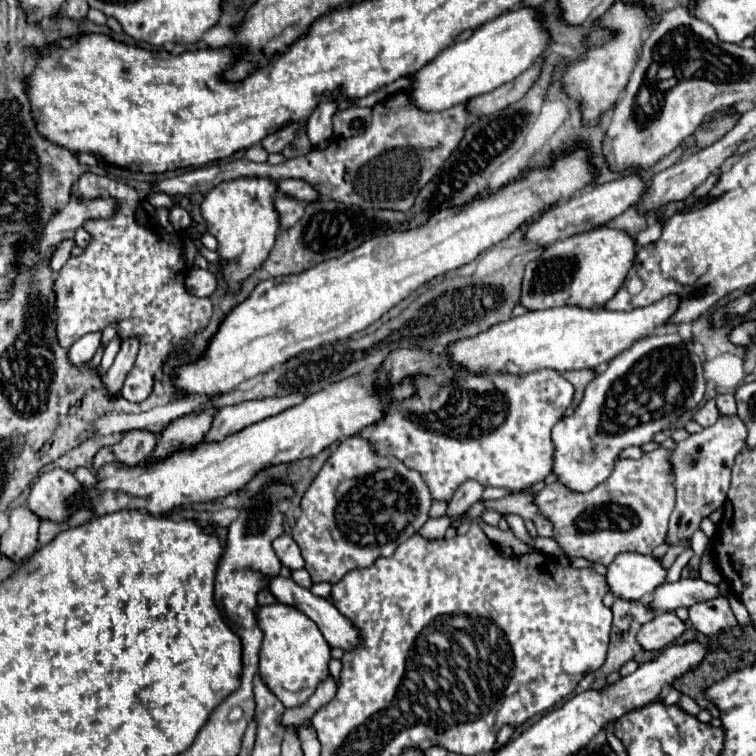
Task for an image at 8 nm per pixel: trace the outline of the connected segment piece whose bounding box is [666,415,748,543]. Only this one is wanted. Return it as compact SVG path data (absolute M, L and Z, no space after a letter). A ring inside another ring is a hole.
M722 415L712 427L706 427L704 431L690 435L686 441L680 441L674 447L672 471L676 475L676 507L670 517L670 529L666 535L668 543L690 539L690 535L698 529L700 521L724 505L732 465L736 455L744 449L746 437L748 429L744 421L740 421L740 417Z

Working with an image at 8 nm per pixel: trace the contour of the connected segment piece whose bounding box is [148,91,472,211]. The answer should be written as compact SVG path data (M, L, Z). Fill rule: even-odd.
M398 91L388 95L384 101L376 103L372 109L370 127L356 137L334 137L324 149L312 149L302 157L288 159L282 165L268 163L250 163L250 161L222 161L216 165L200 167L194 171L186 171L172 179L158 181L150 193L166 193L170 197L176 195L206 195L222 181L230 181L236 177L260 177L268 175L272 179L304 179L314 185L322 197L330 197L334 201L346 205L358 205L364 209L396 209L408 211L414 205L420 189L436 175L440 165L456 151L460 145L468 121L470 121L468 103L454 105L452 109L444 109L440 113L428 113L414 105L410 93Z

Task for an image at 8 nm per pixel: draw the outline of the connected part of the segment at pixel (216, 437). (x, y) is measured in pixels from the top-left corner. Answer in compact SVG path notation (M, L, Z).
M294 393L280 399L262 399L262 401L244 401L232 407L222 407L214 421L212 429L204 435L202 441L220 441L220 437L228 437L228 433L236 433L236 429L246 429L248 425L254 425L256 421L262 421L266 417L272 417L288 407L294 407L304 397Z

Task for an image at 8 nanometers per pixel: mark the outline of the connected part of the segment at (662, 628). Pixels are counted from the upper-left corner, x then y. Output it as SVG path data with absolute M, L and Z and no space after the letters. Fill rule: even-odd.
M658 613L638 631L638 643L648 651L660 651L674 643L686 631L686 623L672 613Z

